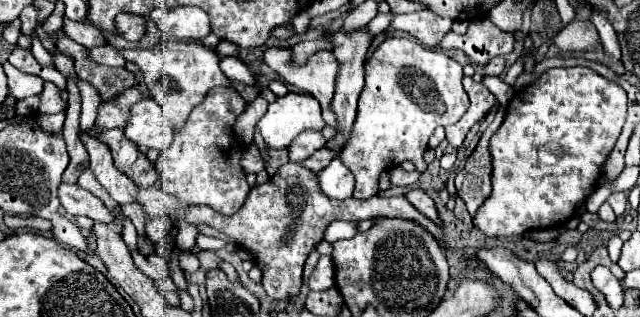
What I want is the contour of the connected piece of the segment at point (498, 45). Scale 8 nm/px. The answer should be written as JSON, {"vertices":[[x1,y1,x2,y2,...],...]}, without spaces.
{"vertices":[[483,18,483,20,471,22,467,34,463,36,453,36,453,32,449,32,439,44,439,48,441,50,461,48,475,64,485,66,491,58,509,54,513,50,513,44,515,44,515,34,497,30,493,22]]}

